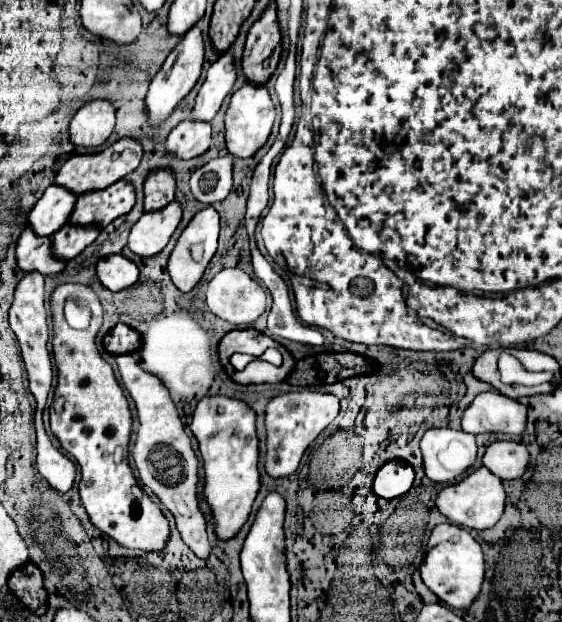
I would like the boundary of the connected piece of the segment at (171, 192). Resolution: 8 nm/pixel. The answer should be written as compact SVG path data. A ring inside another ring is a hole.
M169 169L155 171L145 181L145 211L159 211L175 199L175 175Z

